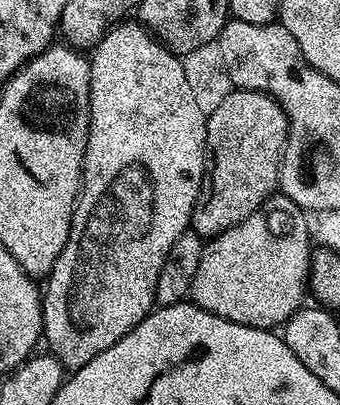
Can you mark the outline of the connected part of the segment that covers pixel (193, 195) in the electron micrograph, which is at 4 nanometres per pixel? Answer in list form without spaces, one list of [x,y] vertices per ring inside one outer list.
[[[123,20],[111,26],[110,29],[106,31],[106,35],[99,40],[98,45],[94,47],[92,53],[89,55],[88,61],[90,64],[90,131],[88,132],[88,140],[86,141],[86,151],[82,157],[80,193],[77,202],[74,204],[74,218],[70,222],[70,235],[64,244],[64,248],[60,252],[60,256],[56,260],[56,264],[50,269],[50,273],[45,279],[44,293],[42,294],[42,332],[44,342],[50,345],[50,347],[48,347],[49,353],[57,358],[63,368],[70,372],[84,368],[84,364],[88,364],[88,360],[96,360],[96,356],[100,356],[100,352],[112,348],[112,344],[116,344],[116,340],[120,340],[128,332],[132,332],[132,328],[136,328],[136,324],[140,324],[140,320],[144,320],[146,315],[155,309],[154,293],[156,292],[156,276],[160,276],[160,268],[164,264],[164,256],[168,256],[168,248],[172,248],[172,244],[176,244],[177,238],[180,237],[185,230],[191,229],[190,217],[194,211],[194,202],[198,198],[199,187],[197,185],[186,186],[190,182],[189,174],[191,174],[195,180],[198,180],[201,179],[208,170],[208,151],[206,148],[206,119],[208,114],[207,111],[200,109],[199,105],[196,104],[195,96],[192,96],[191,87],[187,83],[187,77],[184,76],[184,68],[182,67],[183,59],[179,57],[179,55],[159,42],[145,26],[139,24],[137,21]]]

